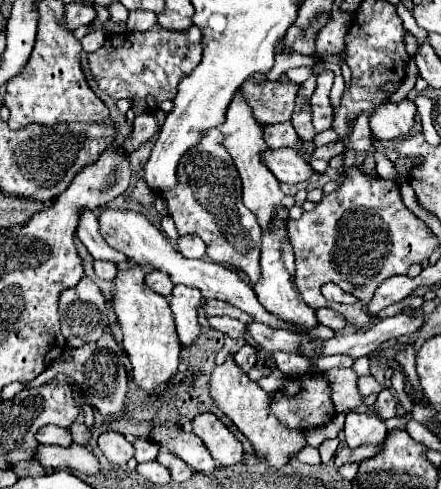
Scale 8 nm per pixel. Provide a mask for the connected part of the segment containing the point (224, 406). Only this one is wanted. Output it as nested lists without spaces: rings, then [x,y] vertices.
[[[228,359],[224,365],[214,367],[212,379],[210,379],[210,395],[214,403],[220,407],[224,415],[242,431],[242,435],[252,443],[256,457],[260,457],[268,467],[282,469],[284,465],[290,463],[292,455],[302,451],[306,447],[306,437],[302,431],[290,431],[288,427],[282,427],[278,419],[274,419],[268,413],[268,403],[270,403],[270,393],[262,391],[256,381],[252,381],[247,373],[238,371],[232,359]]]

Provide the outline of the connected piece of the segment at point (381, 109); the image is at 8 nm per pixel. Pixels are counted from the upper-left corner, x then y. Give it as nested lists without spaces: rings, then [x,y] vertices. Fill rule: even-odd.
[[[404,99],[400,103],[378,105],[370,117],[372,135],[378,139],[398,139],[412,131],[418,109],[414,101]]]

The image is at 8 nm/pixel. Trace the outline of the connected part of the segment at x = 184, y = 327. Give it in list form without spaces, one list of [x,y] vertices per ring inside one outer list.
[[[186,285],[174,287],[170,307],[176,319],[176,333],[180,345],[184,349],[188,349],[200,335],[200,323],[198,323],[200,305],[202,305],[202,295],[198,295],[194,287],[186,287]]]

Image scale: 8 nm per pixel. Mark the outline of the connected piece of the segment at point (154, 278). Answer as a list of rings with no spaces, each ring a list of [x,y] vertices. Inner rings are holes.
[[[150,271],[150,273],[146,275],[144,285],[146,285],[148,289],[160,293],[162,297],[168,297],[170,291],[172,291],[172,287],[174,287],[172,281],[170,281],[170,277],[168,277],[164,271]]]

